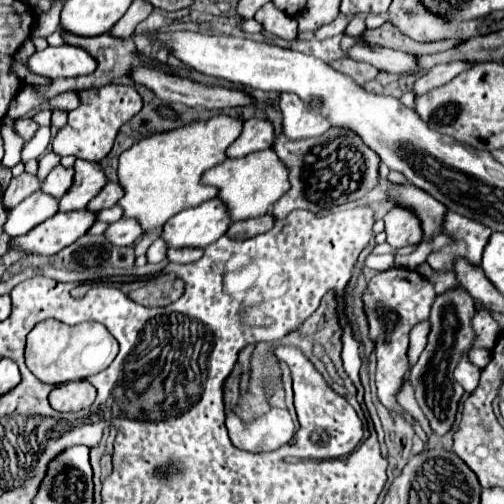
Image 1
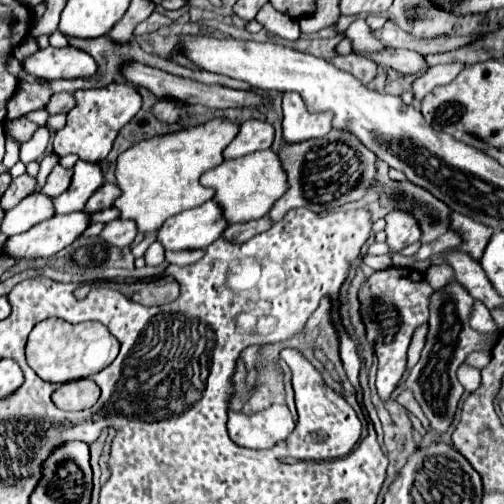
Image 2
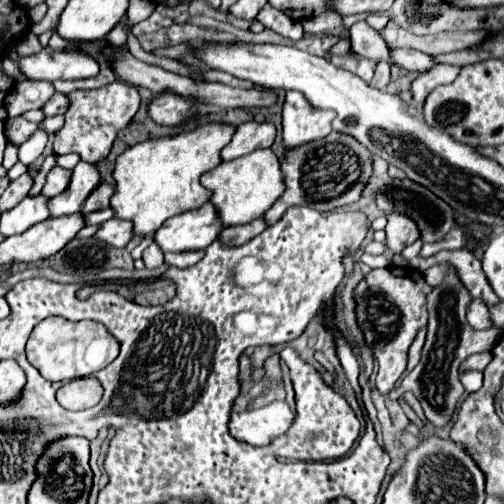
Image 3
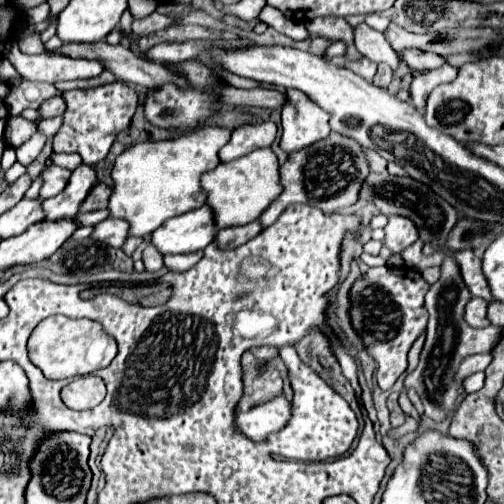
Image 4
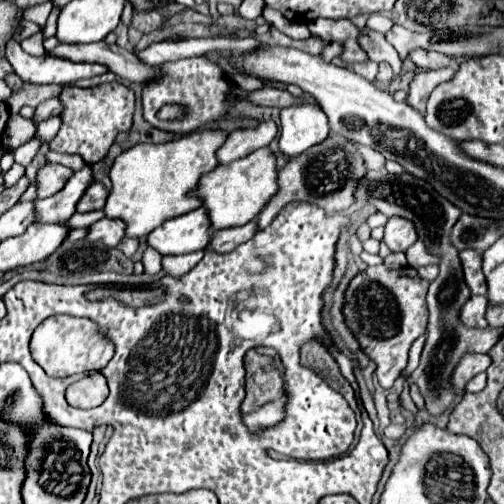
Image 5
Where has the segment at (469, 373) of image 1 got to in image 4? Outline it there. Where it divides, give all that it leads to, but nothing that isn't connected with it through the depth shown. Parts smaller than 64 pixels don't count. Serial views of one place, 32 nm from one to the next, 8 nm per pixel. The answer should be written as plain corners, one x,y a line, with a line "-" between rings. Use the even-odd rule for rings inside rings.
474,372
474,374
466,376
462,384
464,384
464,390
466,390
466,392
476,392
476,390
480,390
480,388
484,386
484,372

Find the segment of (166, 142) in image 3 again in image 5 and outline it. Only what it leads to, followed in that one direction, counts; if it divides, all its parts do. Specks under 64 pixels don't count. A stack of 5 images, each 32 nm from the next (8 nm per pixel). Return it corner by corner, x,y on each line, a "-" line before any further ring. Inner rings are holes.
196,130
178,140
162,144
136,144
124,150
110,170
112,190
106,202
106,216
120,218
128,224
126,236
142,238
170,218
182,216
202,206
202,200
190,196
198,188
202,174
218,166
216,150
226,142
224,130

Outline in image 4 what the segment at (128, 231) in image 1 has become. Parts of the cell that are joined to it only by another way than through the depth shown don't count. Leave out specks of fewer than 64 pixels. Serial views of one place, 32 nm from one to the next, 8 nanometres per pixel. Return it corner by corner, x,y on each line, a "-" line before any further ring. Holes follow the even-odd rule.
108,218
104,222
100,222
94,232
92,238
106,242
112,248
122,248
122,244
128,240
128,222
124,220
116,220
116,218

